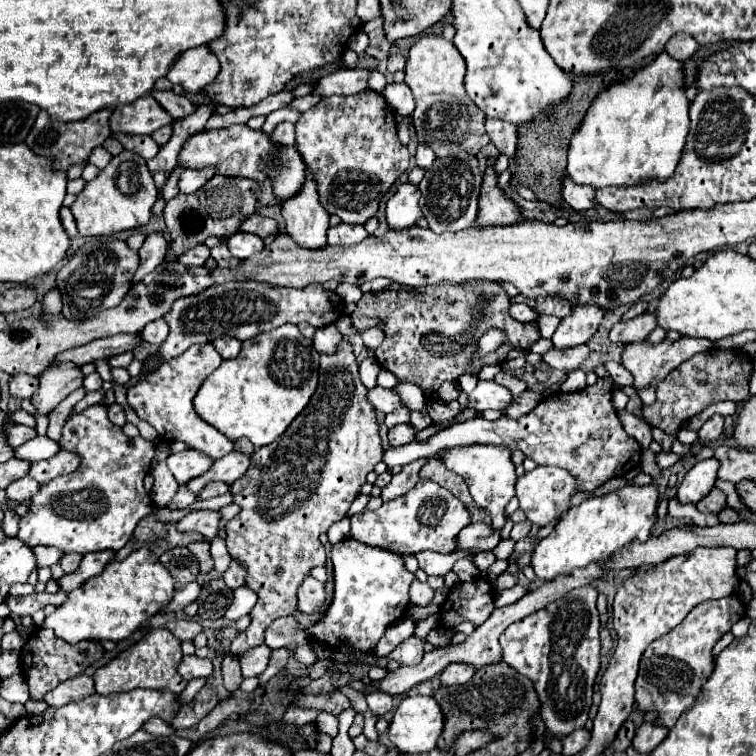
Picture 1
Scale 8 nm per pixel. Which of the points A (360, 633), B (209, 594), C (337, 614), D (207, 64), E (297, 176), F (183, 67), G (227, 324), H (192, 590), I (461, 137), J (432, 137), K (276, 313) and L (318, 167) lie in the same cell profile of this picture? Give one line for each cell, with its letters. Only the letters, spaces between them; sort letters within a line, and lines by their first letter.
A C
B
D F
E
G K
H
I J
L

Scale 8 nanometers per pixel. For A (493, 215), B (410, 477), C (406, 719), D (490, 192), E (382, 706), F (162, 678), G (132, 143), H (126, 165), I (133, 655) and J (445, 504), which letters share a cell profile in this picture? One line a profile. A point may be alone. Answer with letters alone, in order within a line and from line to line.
A D
B
C
E
F I
G
H
J

